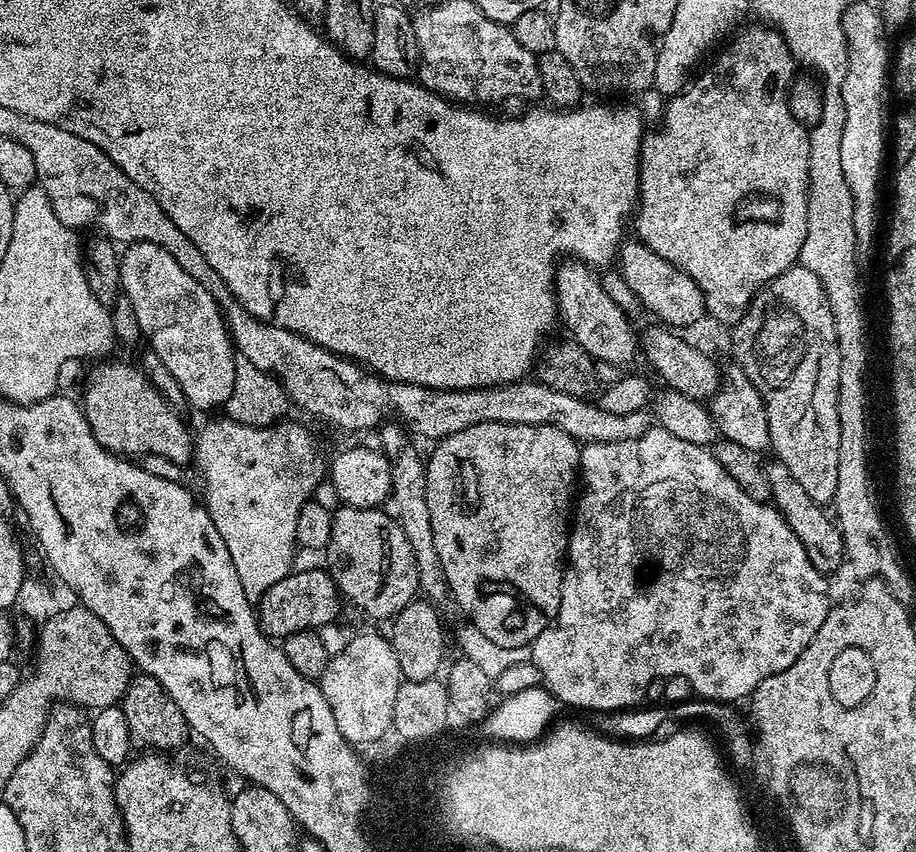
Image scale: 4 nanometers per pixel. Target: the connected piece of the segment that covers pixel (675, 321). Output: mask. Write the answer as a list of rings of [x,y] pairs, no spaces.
[[[628,238],[618,249],[618,265],[624,284],[636,295],[636,300],[652,316],[657,316],[661,325],[672,330],[684,330],[700,319],[705,319],[704,295],[698,290],[698,282],[690,278],[678,266],[666,262],[654,250],[650,250],[638,238]]]

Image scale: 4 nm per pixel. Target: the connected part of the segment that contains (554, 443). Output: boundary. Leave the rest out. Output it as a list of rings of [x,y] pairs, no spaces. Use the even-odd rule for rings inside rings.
[[[491,420],[466,426],[466,430],[458,430],[458,434],[450,434],[433,448],[436,449],[433,450],[432,457],[428,456],[426,460],[426,501],[430,510],[434,547],[438,552],[438,559],[445,574],[445,582],[448,584],[451,599],[456,599],[457,606],[468,615],[465,616],[467,623],[482,630],[482,634],[486,634],[486,638],[490,638],[490,642],[507,648],[528,648],[536,641],[538,634],[542,634],[542,630],[546,630],[548,625],[556,619],[558,614],[568,555],[570,513],[574,508],[574,493],[578,488],[581,445],[570,434],[558,430],[558,426],[507,424]]]

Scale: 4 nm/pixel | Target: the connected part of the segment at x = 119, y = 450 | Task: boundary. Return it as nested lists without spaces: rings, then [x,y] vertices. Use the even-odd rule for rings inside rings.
[[[116,359],[97,363],[82,392],[82,411],[96,441],[121,458],[137,448],[148,456],[161,456],[181,466],[187,465],[187,460],[189,463],[194,456],[194,436],[188,433],[183,418],[176,413],[179,411],[162,398],[135,363],[123,364]]]

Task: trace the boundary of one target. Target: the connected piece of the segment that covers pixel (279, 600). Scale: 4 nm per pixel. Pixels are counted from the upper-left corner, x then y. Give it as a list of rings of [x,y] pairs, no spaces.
[[[323,567],[308,568],[305,572],[293,571],[282,582],[274,582],[270,590],[258,601],[260,628],[269,638],[283,638],[309,630],[324,630],[336,620],[342,597],[336,591],[336,583]]]

